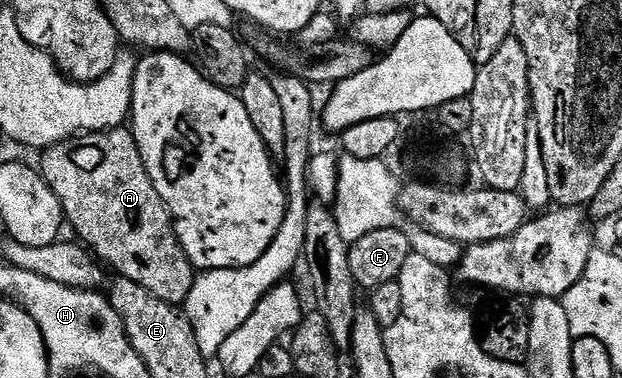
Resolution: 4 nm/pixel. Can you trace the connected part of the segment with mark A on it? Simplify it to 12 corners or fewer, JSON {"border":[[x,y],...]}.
{"border":[[132,133],[49,147],[39,173],[106,267],[184,303],[195,268]]}

